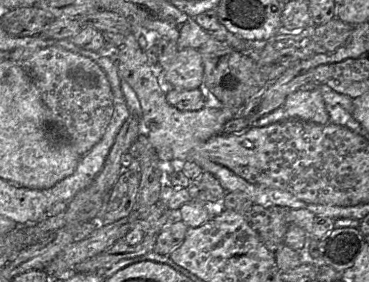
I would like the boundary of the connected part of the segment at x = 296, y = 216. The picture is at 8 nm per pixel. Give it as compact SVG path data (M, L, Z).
M255 204L246 218L266 248L275 253L278 247L284 243L285 234L290 224L300 226L307 234L311 235L316 215L308 209Z

